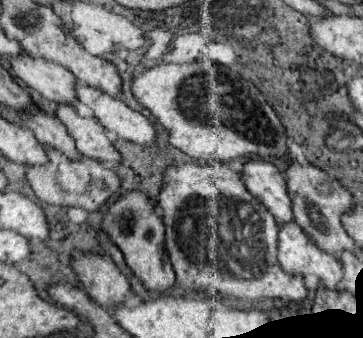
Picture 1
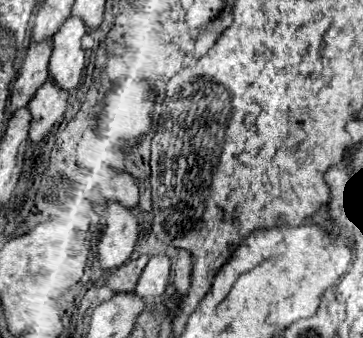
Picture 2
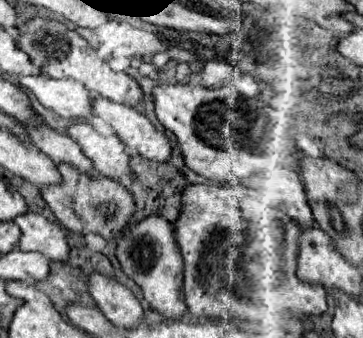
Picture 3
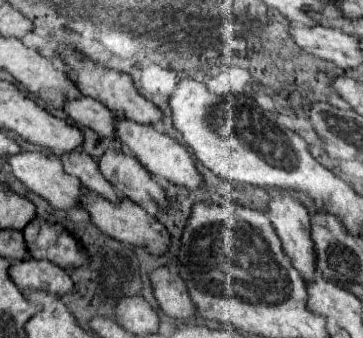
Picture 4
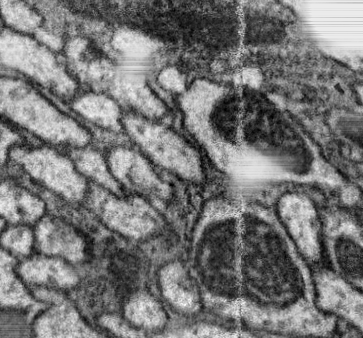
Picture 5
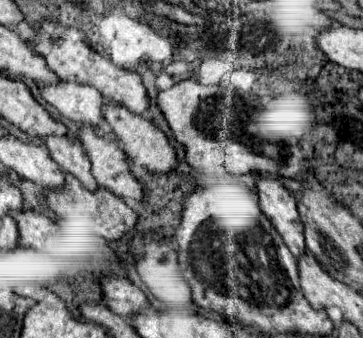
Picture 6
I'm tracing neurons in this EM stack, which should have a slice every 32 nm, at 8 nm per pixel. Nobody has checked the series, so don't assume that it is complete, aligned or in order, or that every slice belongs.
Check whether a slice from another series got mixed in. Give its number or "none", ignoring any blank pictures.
2

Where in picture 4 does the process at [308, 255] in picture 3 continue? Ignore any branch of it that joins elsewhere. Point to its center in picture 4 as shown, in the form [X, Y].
[325, 299]

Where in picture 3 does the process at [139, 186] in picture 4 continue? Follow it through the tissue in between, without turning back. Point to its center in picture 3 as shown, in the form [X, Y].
[108, 153]

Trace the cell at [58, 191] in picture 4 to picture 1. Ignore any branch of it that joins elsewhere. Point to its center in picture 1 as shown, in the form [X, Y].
[14, 140]

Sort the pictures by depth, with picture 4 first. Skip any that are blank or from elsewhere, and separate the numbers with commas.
4, 5, 6, 1, 3

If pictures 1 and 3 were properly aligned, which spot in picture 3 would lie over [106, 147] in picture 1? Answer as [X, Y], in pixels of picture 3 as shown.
[126, 168]

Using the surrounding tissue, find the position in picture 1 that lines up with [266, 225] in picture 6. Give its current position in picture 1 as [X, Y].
[252, 203]

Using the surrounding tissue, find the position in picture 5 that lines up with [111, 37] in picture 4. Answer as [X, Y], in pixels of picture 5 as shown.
[124, 36]

